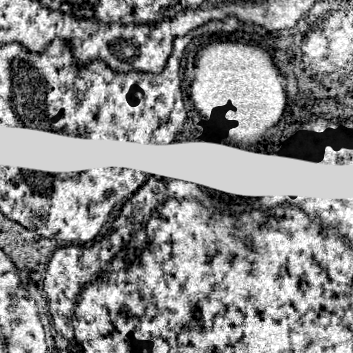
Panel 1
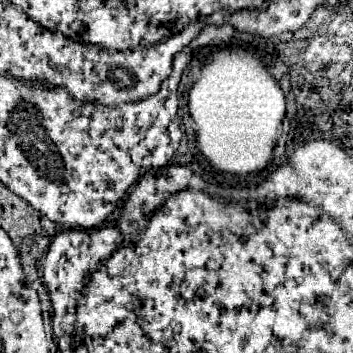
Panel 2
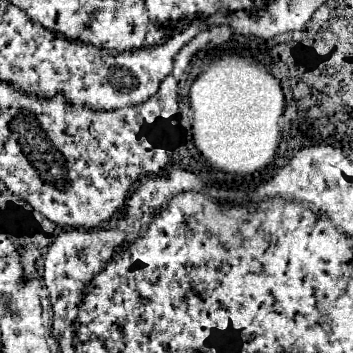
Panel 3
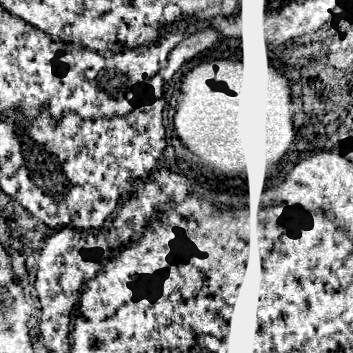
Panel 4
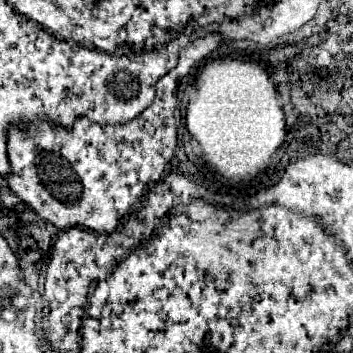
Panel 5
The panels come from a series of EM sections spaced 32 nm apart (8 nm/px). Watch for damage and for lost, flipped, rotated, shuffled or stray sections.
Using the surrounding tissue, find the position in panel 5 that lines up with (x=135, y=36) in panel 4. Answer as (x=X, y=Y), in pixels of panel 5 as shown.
(x=144, y=37)

